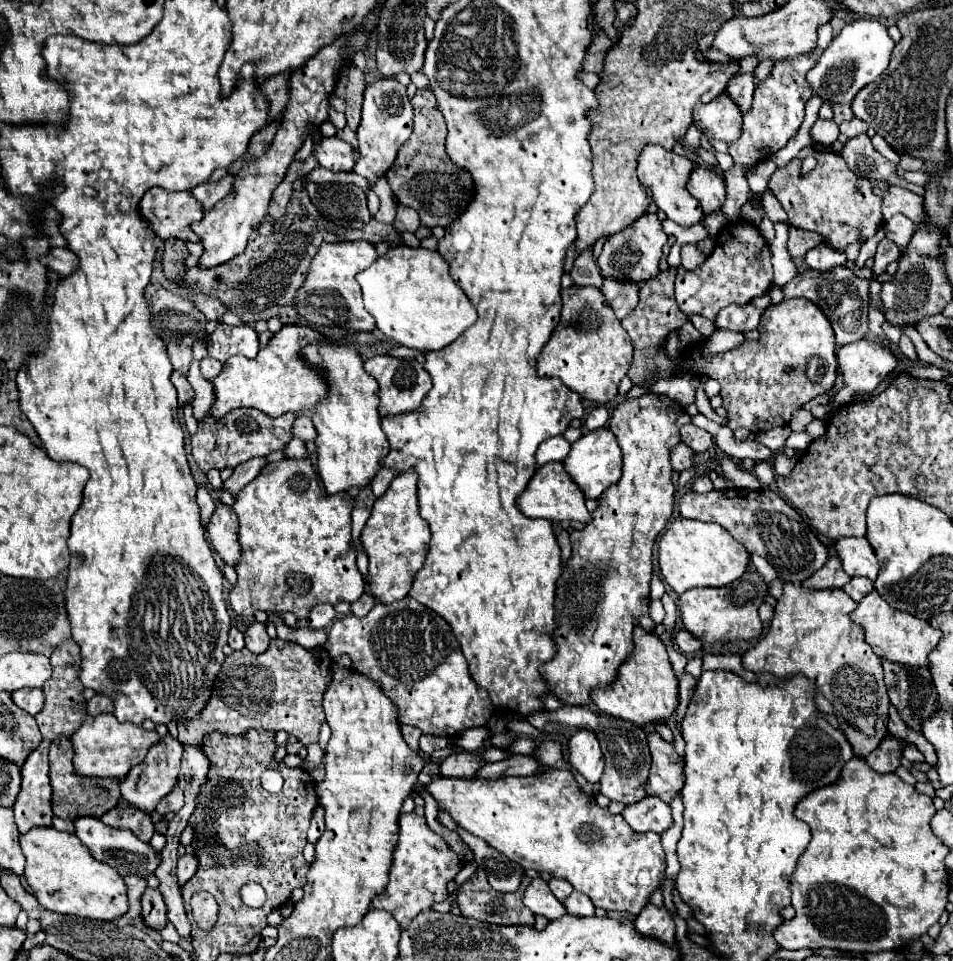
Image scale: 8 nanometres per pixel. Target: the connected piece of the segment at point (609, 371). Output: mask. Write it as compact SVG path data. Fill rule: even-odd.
M570 286L562 290L562 316L558 326L554 328L550 340L544 344L538 362L536 362L536 374L542 378L560 378L570 390L578 392L580 398L592 400L598 404L604 404L612 400L618 394L618 384L626 376L630 364L632 364L632 342L628 332L622 328L620 320L612 314L612 308L608 306L604 294L594 286Z

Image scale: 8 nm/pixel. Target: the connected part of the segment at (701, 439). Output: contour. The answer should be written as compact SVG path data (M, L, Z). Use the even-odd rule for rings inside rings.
M686 424L686 426L682 426L680 436L682 436L682 442L688 444L694 452L706 452L706 450L712 448L712 444L714 444L712 434L708 434L706 430L696 428L694 424Z

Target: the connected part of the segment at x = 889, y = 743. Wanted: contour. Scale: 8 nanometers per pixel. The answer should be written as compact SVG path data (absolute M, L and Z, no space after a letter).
M884 738L880 742L880 746L874 752L870 752L864 760L872 770L876 770L880 774L888 774L898 768L900 758L902 758L900 740L898 738Z

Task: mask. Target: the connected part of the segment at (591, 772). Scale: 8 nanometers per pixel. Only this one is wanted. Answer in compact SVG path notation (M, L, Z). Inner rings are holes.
M578 730L570 740L568 740L568 756L570 764L588 780L588 782L598 782L602 772L604 772L604 758L602 750L598 744L596 734L592 730Z

